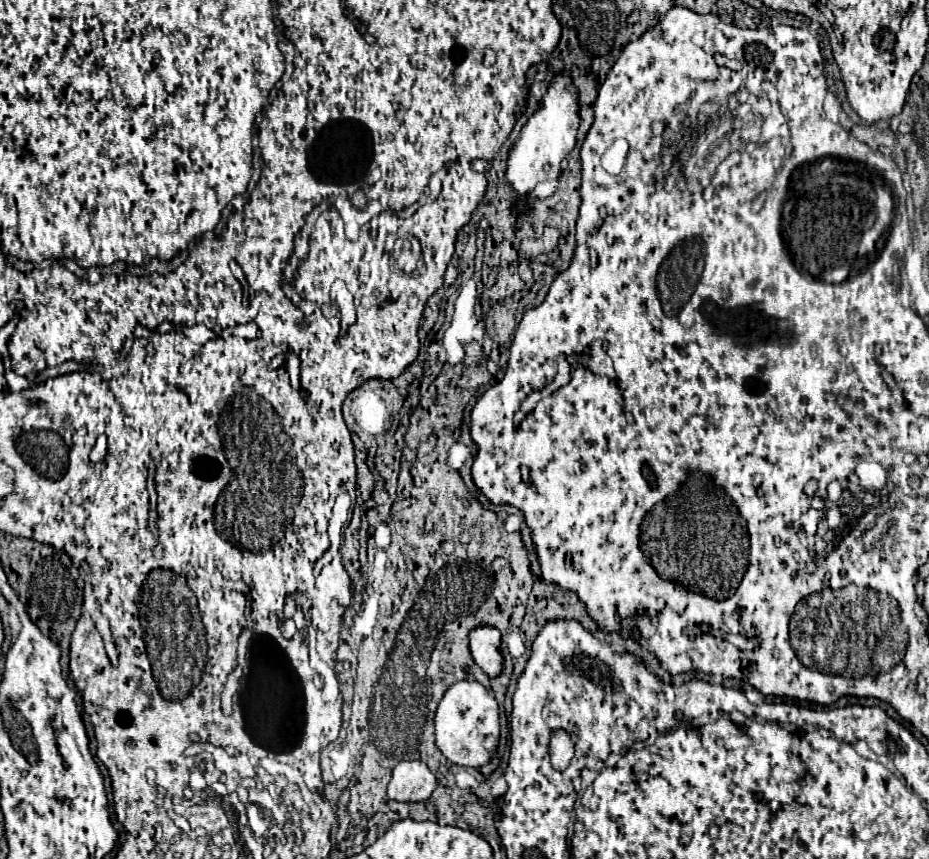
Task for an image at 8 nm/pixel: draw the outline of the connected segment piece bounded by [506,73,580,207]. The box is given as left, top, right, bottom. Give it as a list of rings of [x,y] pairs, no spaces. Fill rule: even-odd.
[[[568,73],[558,75],[552,81],[552,85],[548,87],[548,93],[542,99],[542,107],[522,127],[520,139],[510,151],[506,177],[508,177],[508,183],[512,185],[512,189],[518,193],[524,207],[528,207],[526,199],[528,199],[528,195],[532,193],[532,189],[536,187],[538,181],[558,179],[562,159],[576,145],[578,123],[580,123],[580,117],[578,117],[578,89],[572,85]]]

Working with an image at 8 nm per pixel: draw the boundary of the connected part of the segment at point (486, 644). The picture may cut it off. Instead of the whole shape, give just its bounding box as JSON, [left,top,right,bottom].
[470,627,502,677]

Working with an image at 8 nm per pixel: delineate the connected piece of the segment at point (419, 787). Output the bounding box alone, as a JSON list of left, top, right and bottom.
[388,761,436,801]

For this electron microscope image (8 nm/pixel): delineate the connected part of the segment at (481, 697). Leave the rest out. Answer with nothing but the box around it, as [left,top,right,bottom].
[436,681,500,767]

